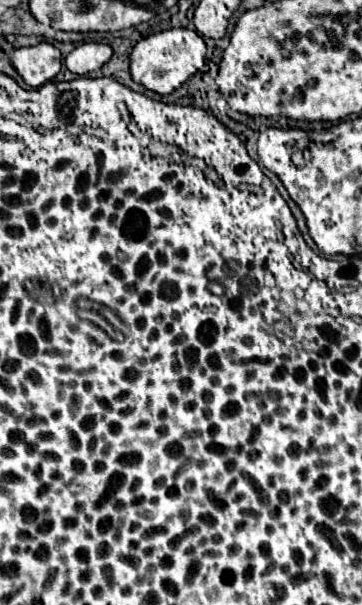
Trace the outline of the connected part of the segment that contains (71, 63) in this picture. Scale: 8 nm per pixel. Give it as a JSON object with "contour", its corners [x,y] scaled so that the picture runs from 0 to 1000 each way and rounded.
{"contour":[[[229,71],[180,94],[180,107],[207,124],[268,117],[307,98],[312,81],[285,71]]]}

